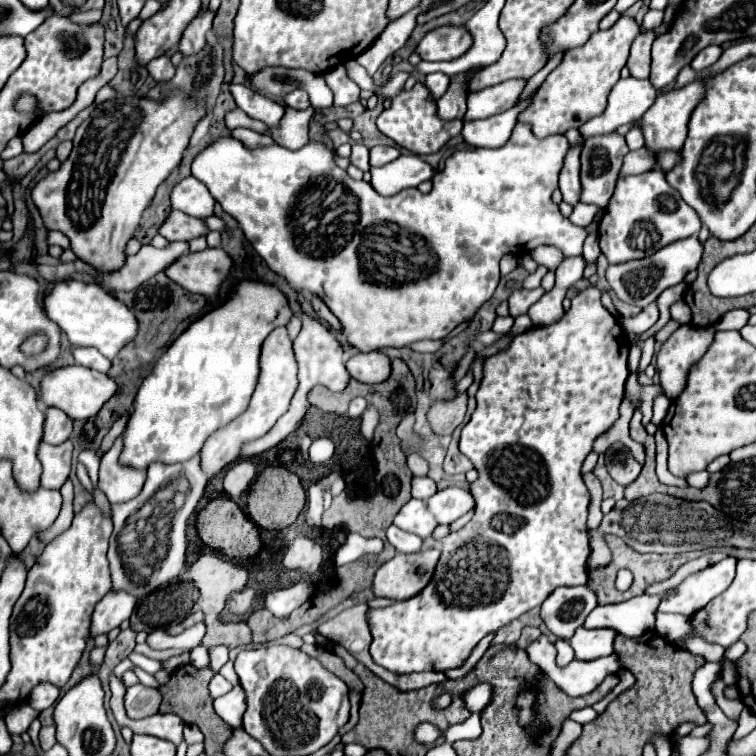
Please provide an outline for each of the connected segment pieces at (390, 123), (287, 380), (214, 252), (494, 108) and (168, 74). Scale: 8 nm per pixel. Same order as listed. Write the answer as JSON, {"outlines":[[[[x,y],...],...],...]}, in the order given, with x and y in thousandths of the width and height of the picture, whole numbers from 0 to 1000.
{"outlines":[[[[460,79],[458,85],[458,93],[460,93],[460,101],[476,114],[478,119],[488,119],[493,122],[504,123],[509,130],[517,131],[516,143],[508,146],[500,159],[497,159],[497,167],[500,172],[513,180],[516,185],[521,185],[526,193],[548,201],[548,204],[574,204],[579,201],[595,183],[606,180],[608,172],[611,172],[611,159],[582,159],[579,156],[579,148],[577,148],[577,132],[571,130],[569,119],[550,108],[550,114],[545,119],[533,119],[534,111],[540,104],[541,99],[537,95],[526,95],[525,98],[519,98],[513,103],[513,108],[508,111],[504,116],[496,116],[495,106],[481,95],[481,90],[476,90],[474,82],[468,79]]],[[[362,434],[354,442],[354,447],[349,450],[347,463],[344,463],[344,497],[341,497],[341,508],[333,521],[333,529],[328,534],[328,542],[323,542],[317,550],[312,550],[312,556],[307,556],[296,566],[288,566],[272,582],[272,587],[267,593],[267,601],[265,601],[267,619],[275,627],[275,632],[286,630],[296,616],[310,611],[317,603],[323,587],[347,579],[365,561],[365,556],[381,542],[384,529],[394,511],[392,495],[394,495],[394,484],[392,484],[392,474],[389,474],[389,463],[386,463],[386,450],[381,447],[378,434]]],[[[272,328],[267,333],[249,333],[228,347],[217,362],[249,386],[286,392],[294,370],[304,360],[307,344],[294,328]]],[[[680,103],[680,106],[669,106],[656,114],[632,119],[632,122],[622,119],[619,122],[619,148],[614,159],[635,159],[651,151],[669,148],[688,132],[688,124],[693,116],[696,116],[696,106]]],[[[216,73],[198,81],[196,95],[206,108],[220,108],[230,101],[233,90],[228,85],[226,77]]]]}

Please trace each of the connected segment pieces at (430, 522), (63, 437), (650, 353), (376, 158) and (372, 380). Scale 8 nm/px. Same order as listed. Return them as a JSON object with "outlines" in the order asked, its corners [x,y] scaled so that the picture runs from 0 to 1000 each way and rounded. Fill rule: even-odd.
{"outlines":[[[[542,661],[534,667],[534,672],[524,680],[521,693],[537,704],[553,706],[556,712],[566,712],[571,701],[579,696],[577,685],[566,677],[566,669],[561,661]]],[[[61,540],[56,582],[69,590],[77,590],[77,587],[87,585],[93,579],[93,574],[95,574],[95,556],[77,540]]],[[[860,444],[860,447],[852,450],[852,458],[849,458],[849,474],[847,474],[847,481],[844,481],[844,493],[854,488],[865,470],[865,444]]],[[[495,193],[489,196],[489,220],[508,220],[529,206],[526,196],[519,193]]],[[[484,466],[484,468],[471,468],[458,479],[460,492],[466,495],[468,503],[479,508],[503,508],[513,503],[516,497],[516,476],[508,466]]]]}

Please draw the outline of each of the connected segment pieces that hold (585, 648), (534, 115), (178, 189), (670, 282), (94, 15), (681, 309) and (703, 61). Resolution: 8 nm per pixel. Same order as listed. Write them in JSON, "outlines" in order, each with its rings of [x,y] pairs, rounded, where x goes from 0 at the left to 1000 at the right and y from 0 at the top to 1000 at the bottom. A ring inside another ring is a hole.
{"outlines":[[[[765,831],[759,844],[754,847],[757,860],[759,860],[759,873],[770,873],[770,876],[780,876],[796,868],[804,868],[812,862],[810,849],[812,849],[815,836],[812,833],[775,833],[775,831]]],[[[820,21],[807,40],[791,40],[772,61],[751,66],[741,87],[725,98],[704,138],[688,151],[685,159],[704,164],[704,175],[709,180],[728,180],[746,177],[754,169],[767,169],[780,156],[794,153],[802,143],[807,116],[820,106],[820,93],[828,87],[836,53],[844,42],[847,34],[839,24]]],[[[254,233],[235,238],[230,243],[228,257],[225,257],[225,272],[230,278],[241,278],[259,288],[272,288],[272,286],[283,283],[280,257],[265,238],[259,238]]],[[[915,312],[915,315],[889,320],[881,328],[865,333],[862,339],[854,339],[854,341],[847,341],[847,344],[833,344],[833,347],[825,347],[825,349],[807,349],[802,354],[802,370],[823,399],[854,407],[881,381],[899,376],[910,360],[921,357],[921,352],[926,349],[926,341],[929,341],[929,323],[921,312]]],[[[116,13],[116,16],[101,16],[95,19],[95,26],[103,32],[124,32],[135,24],[135,13]]],[[[899,397],[888,405],[886,415],[888,421],[901,430],[911,427],[915,419],[913,406],[903,397]]],[[[937,61],[929,69],[923,69],[923,74],[915,79],[913,87],[915,87],[915,93],[926,95],[926,93],[942,87],[952,77],[952,71],[955,71],[955,63],[952,61]]]]}

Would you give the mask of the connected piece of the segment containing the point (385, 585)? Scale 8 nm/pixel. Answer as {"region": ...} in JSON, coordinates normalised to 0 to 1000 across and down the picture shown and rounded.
{"region":[[[556,728],[548,733],[524,733],[508,743],[497,759],[492,783],[516,794],[537,794],[553,786],[571,765],[582,728]]]}

